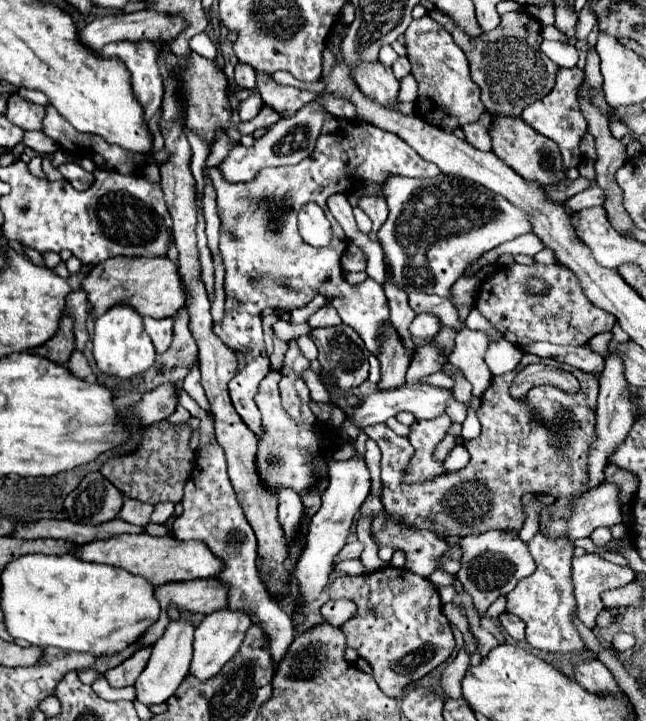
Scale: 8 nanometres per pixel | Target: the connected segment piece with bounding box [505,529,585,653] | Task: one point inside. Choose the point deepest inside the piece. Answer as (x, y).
(544, 600)

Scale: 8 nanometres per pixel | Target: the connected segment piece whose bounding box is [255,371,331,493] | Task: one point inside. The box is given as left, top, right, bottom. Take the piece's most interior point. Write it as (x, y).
(284, 460)

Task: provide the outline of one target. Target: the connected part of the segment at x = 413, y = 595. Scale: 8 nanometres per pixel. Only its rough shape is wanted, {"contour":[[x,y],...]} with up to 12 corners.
{"contour":[[407,569],[341,575],[341,625],[393,699],[455,649],[437,587]]}

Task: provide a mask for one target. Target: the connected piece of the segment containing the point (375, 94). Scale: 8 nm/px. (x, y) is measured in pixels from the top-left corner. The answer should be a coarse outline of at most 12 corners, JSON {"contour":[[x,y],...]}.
{"contour":[[379,61],[357,63],[365,97],[397,109],[399,81]]}

